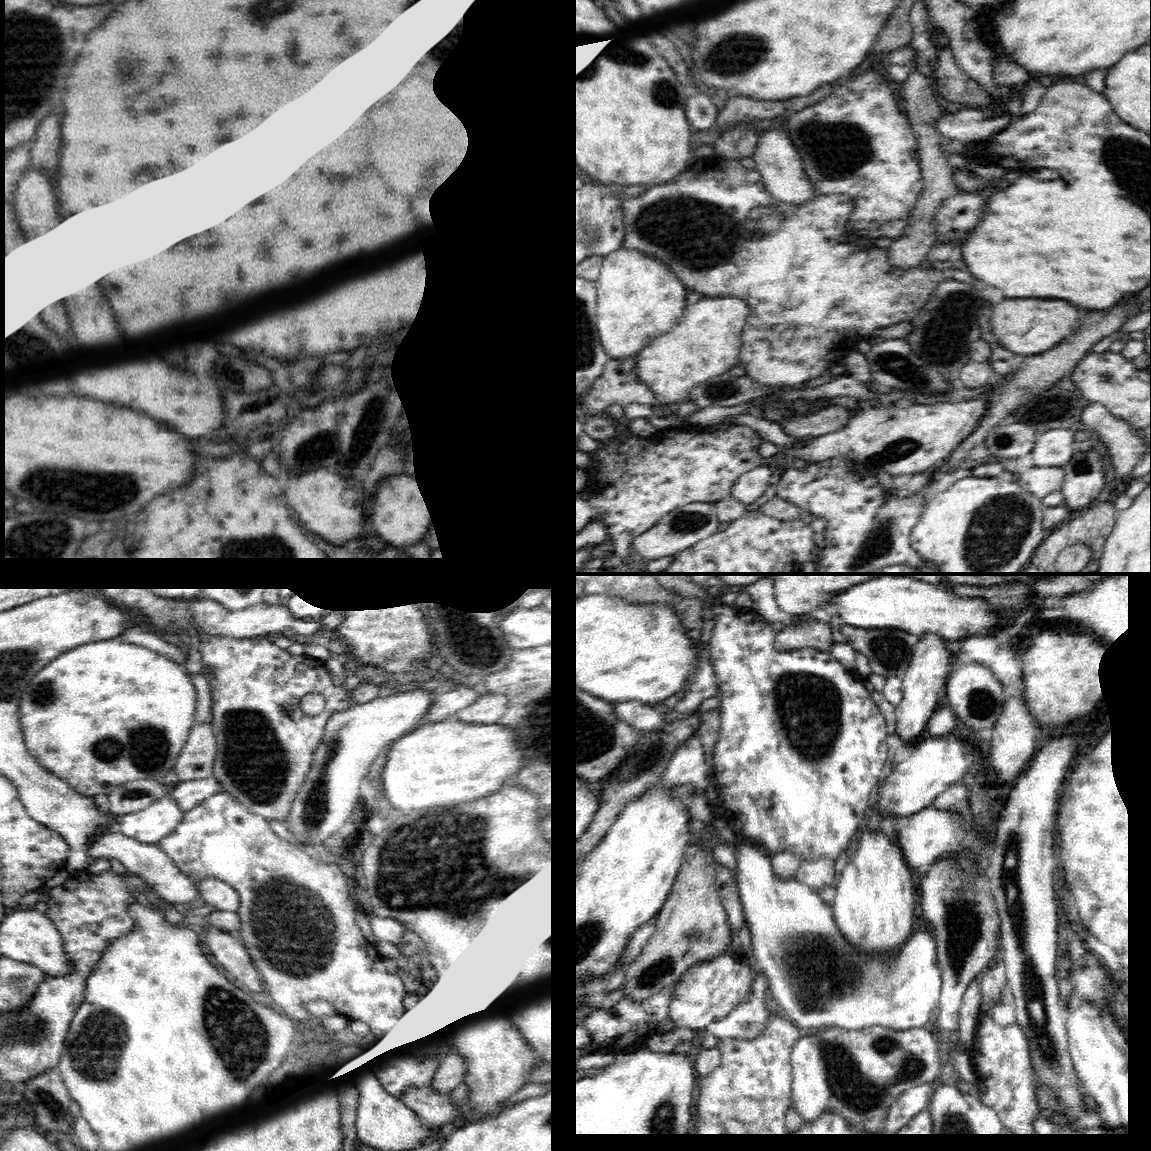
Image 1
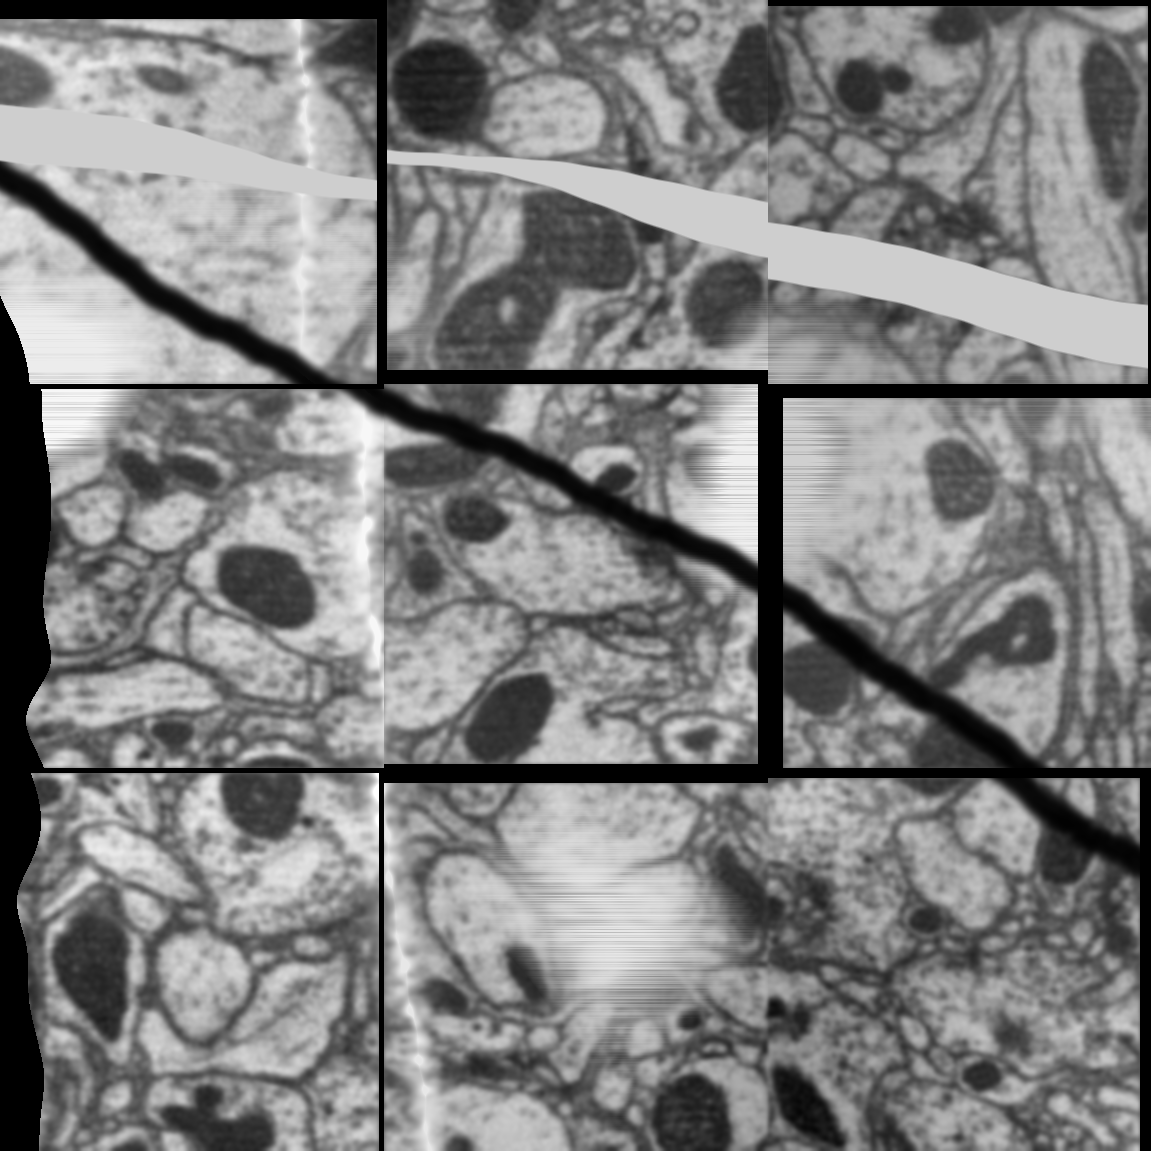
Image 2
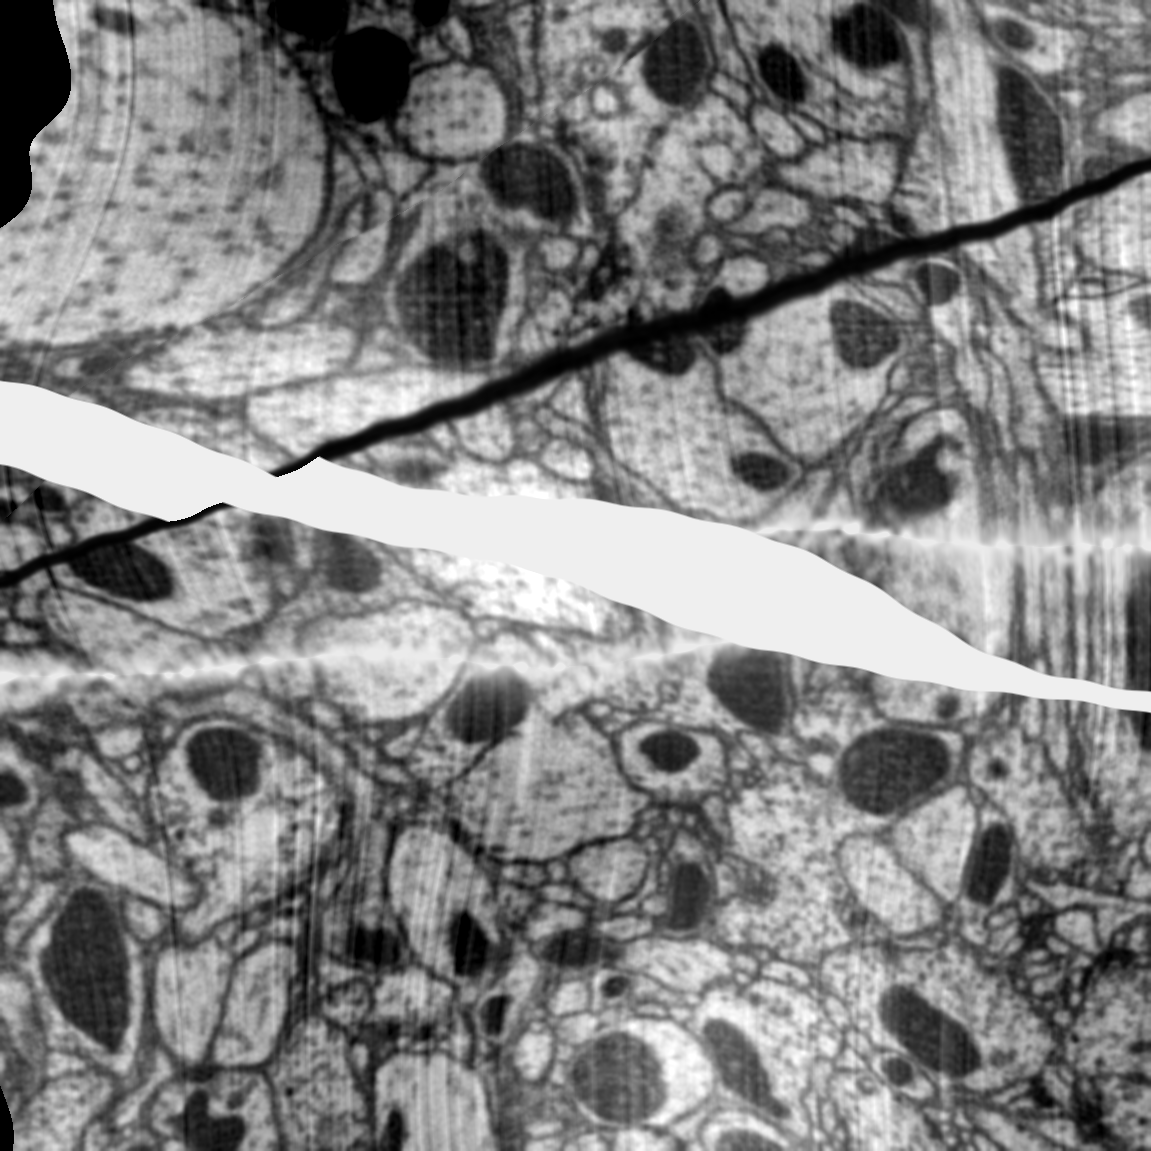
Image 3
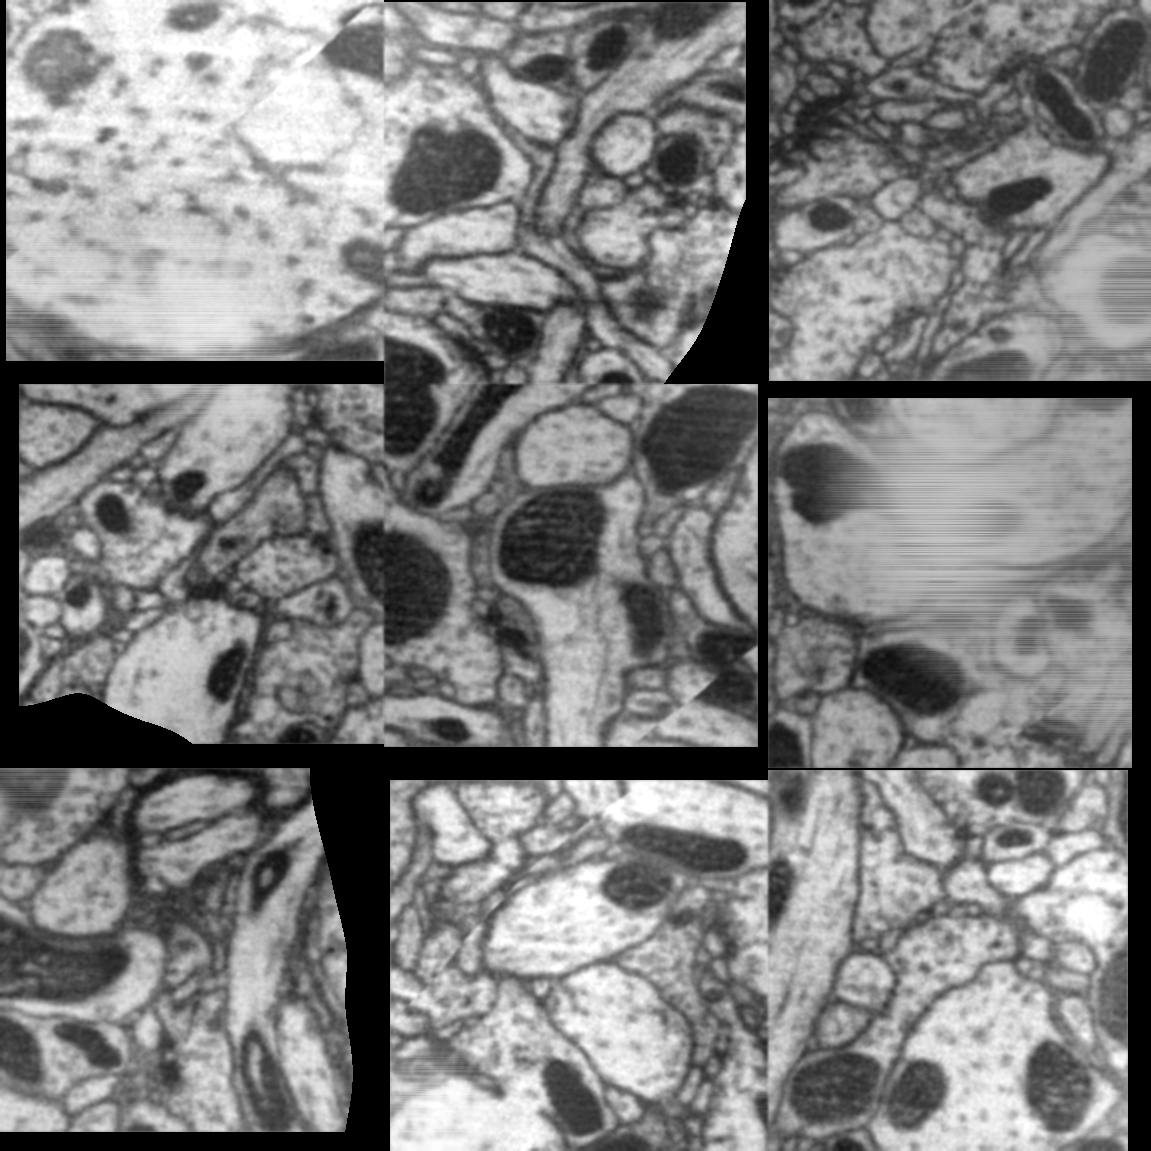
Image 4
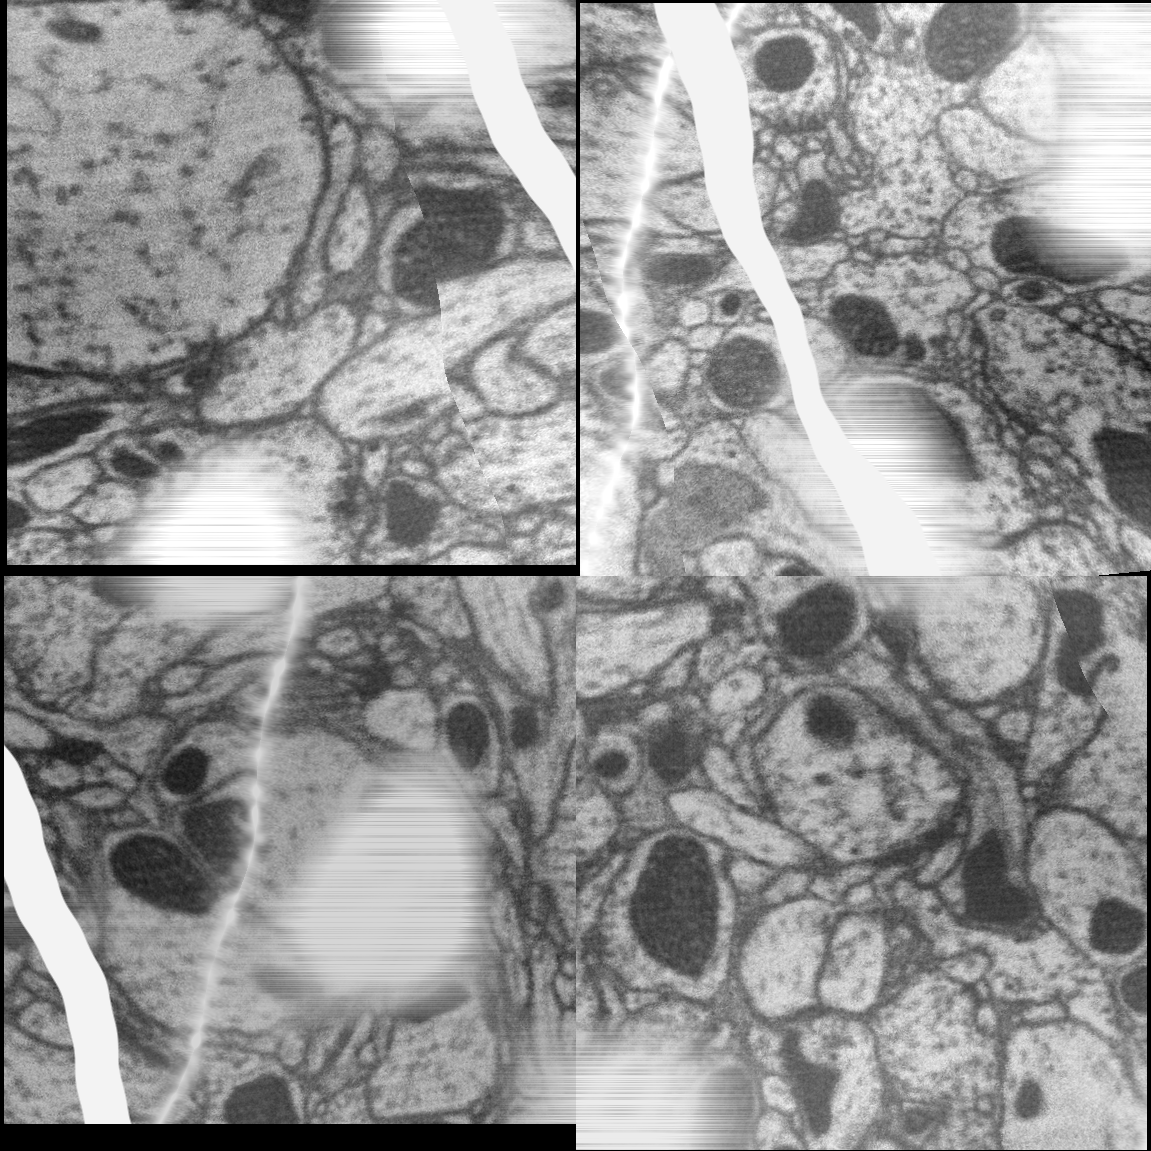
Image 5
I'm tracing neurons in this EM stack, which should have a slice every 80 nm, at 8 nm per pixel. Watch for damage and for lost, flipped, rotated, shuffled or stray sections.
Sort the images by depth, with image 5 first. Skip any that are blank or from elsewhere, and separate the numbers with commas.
5, 3, 2, 1, 4

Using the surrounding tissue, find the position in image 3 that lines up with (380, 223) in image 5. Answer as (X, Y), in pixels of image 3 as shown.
(390, 258)

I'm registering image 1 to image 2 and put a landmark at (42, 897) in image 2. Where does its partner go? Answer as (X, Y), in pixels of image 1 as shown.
(992, 830)

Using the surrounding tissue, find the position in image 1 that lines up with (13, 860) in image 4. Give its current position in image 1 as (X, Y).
(813, 846)

